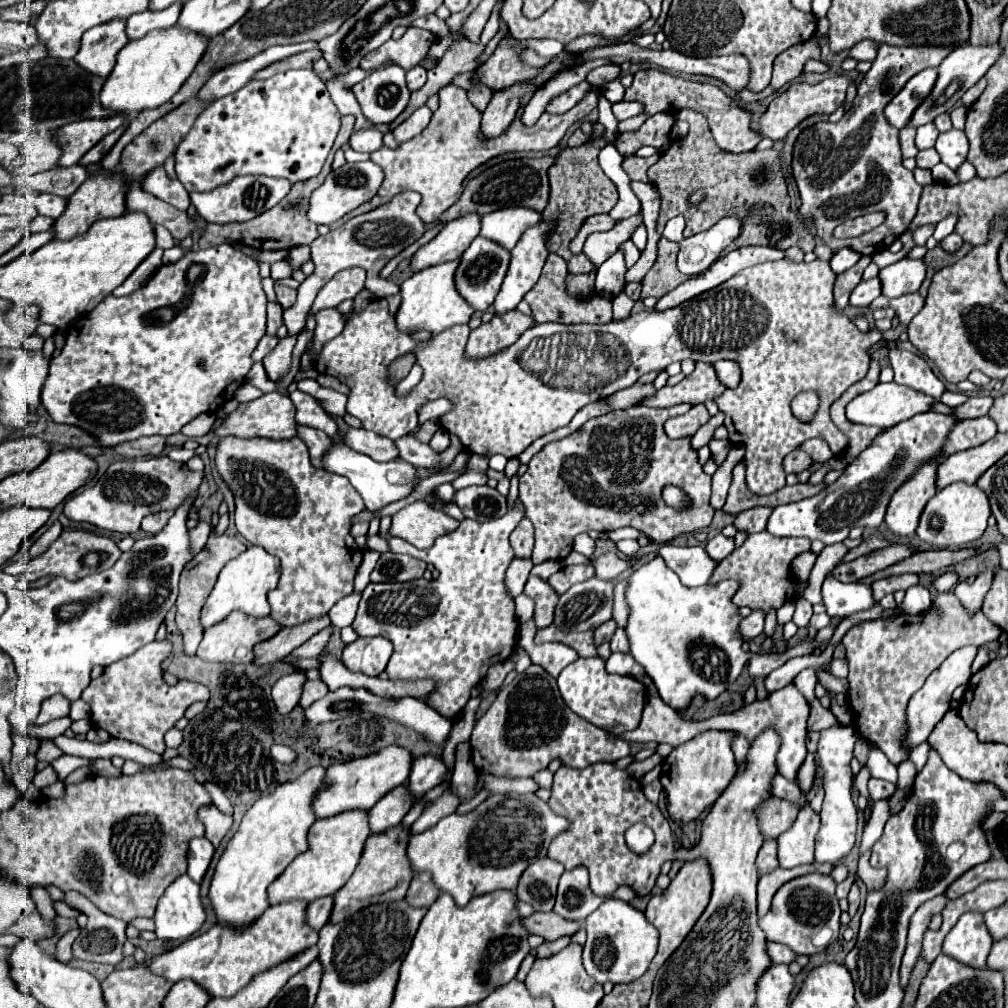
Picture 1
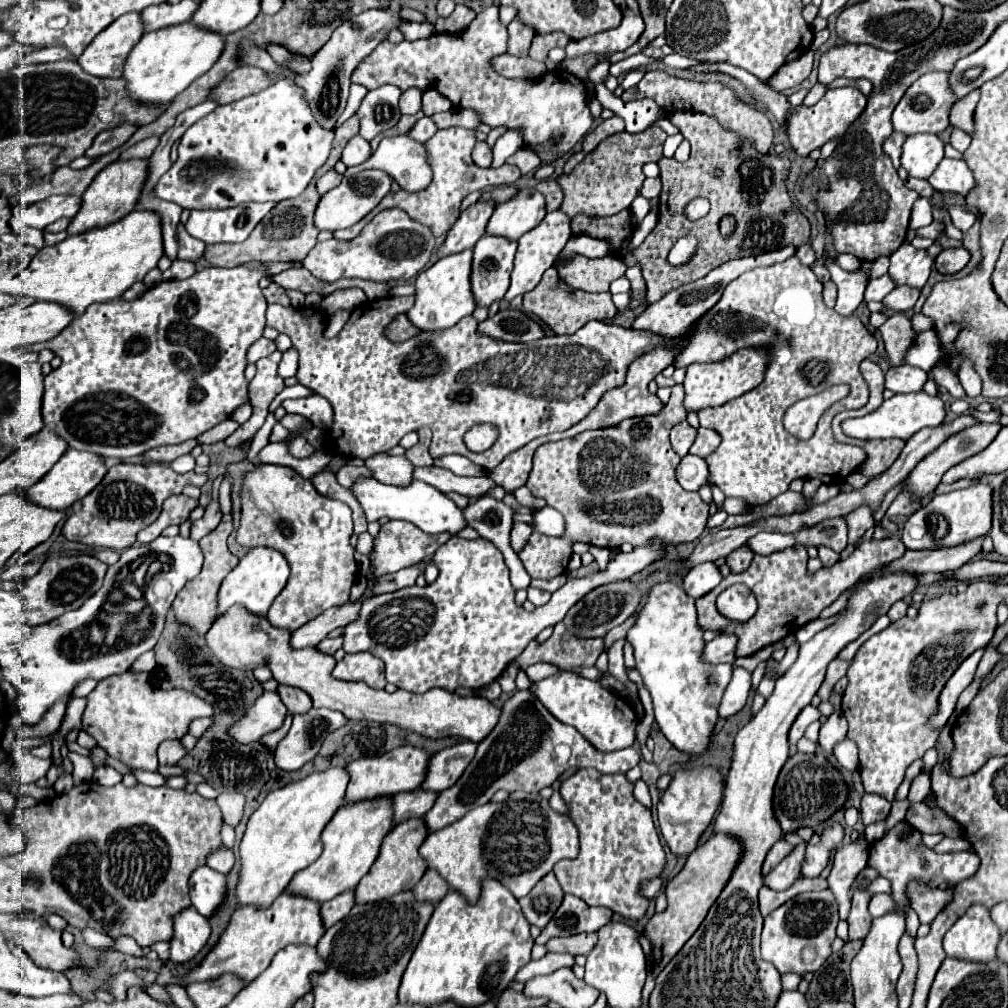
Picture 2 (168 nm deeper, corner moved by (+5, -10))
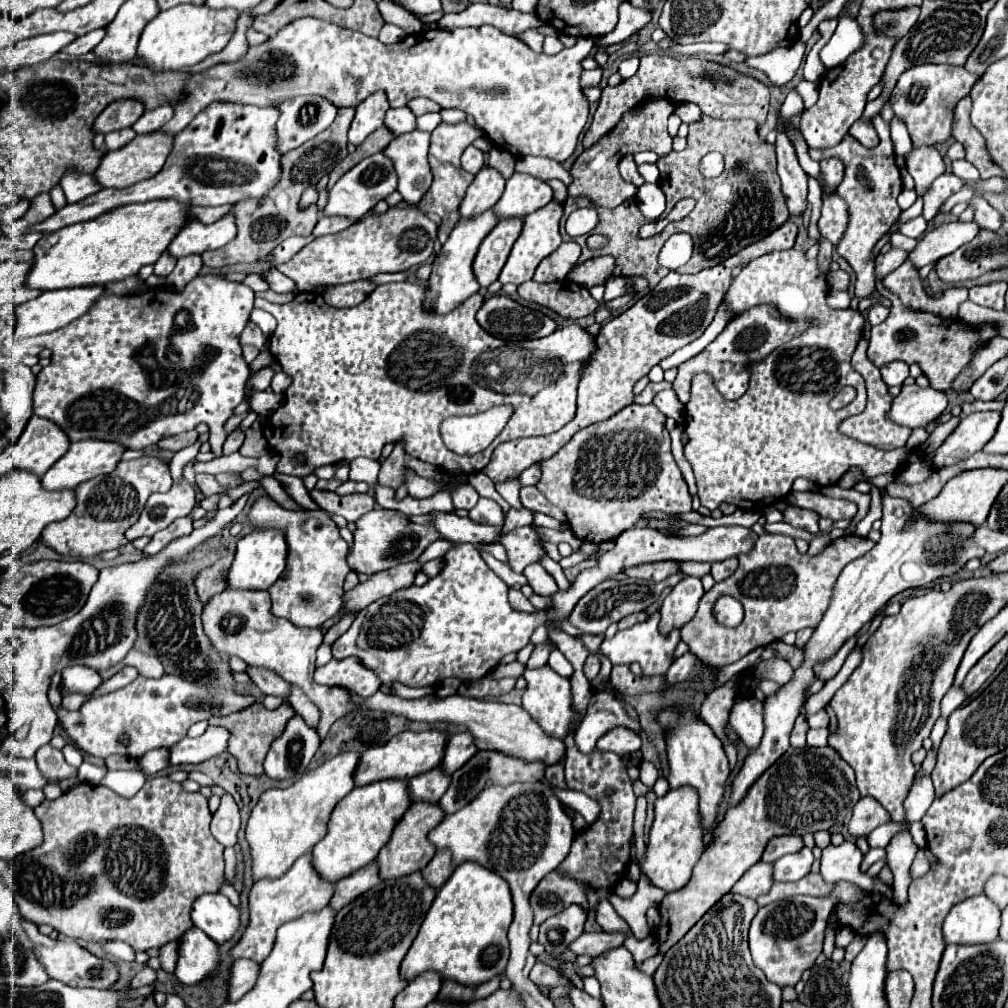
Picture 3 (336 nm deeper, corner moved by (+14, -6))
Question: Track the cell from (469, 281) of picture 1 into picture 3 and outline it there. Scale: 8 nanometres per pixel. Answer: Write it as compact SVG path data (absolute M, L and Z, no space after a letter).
M502 218L494 232L490 232L490 236L480 244L474 260L474 274L480 286L490 286L498 278L516 238L520 236L522 224L524 218Z

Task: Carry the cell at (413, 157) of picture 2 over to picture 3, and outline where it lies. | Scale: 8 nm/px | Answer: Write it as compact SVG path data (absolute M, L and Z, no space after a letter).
M414 130L404 134L402 140L392 140L384 150L398 172L398 192L410 206L418 206L422 196L432 184L432 172L428 164L430 132Z

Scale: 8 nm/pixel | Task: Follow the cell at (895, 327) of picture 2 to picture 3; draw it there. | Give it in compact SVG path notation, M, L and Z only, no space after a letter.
M876 280L876 288L880 294L890 294L888 300L892 302L890 306L890 316L886 322L874 326L870 330L870 346L868 346L868 358L876 364L888 364L892 360L902 360L906 364L918 364L922 374L928 378L930 386L934 390L952 390L954 380L958 374L972 362L974 354L994 336L998 336L998 330L994 324L966 324L958 318L942 318L932 312L922 312L922 310L912 310L904 306L896 294L892 294L882 280Z

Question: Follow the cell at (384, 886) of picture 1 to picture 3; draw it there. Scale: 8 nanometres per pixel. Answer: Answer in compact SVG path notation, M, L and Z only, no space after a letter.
M414 802L408 812L402 816L400 824L396 824L390 842L386 844L386 848L382 848L382 852L378 854L378 864L380 864L380 878L382 880L390 880L390 878L398 878L404 874L412 874L416 870L422 870L432 856L436 854L436 846L428 840L428 832L432 828L436 828L442 820L444 820L444 810L440 808L440 804L430 804L430 802Z

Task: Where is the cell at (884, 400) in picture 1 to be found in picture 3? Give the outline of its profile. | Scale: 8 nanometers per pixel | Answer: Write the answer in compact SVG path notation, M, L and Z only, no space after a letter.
M916 384L904 386L900 396L894 398L890 408L890 418L896 424L918 428L928 426L928 422L936 420L948 406L948 398L944 392L932 388L920 388Z

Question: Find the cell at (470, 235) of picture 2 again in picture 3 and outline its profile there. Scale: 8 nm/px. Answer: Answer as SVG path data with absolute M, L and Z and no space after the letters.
M484 166L476 174L476 178L470 184L470 188L466 192L466 198L460 206L462 218L470 218L470 216L476 216L478 212L484 212L484 210L492 208L504 192L504 182L506 180L498 170Z

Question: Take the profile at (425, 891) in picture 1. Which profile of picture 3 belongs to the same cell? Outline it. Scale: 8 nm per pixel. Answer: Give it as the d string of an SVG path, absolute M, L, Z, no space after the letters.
M438 850L436 856L430 860L430 864L422 870L422 876L430 886L436 890L452 876L454 864L452 864L452 854L448 850Z

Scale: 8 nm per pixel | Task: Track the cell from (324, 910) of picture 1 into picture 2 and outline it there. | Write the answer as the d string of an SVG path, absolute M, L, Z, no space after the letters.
M353 890L351 892L343 892L339 896L335 896L329 902L321 904L321 920L325 928L331 928L335 922L343 920L349 910L353 908Z

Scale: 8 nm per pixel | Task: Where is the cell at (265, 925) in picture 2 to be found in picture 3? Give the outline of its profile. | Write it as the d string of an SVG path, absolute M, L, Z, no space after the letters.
M304 854L300 856L292 868L280 876L280 878L274 878L274 880L258 880L254 886L252 886L252 892L250 892L250 924L242 936L242 940L234 946L232 950L232 958L252 958L252 960L266 960L272 946L274 946L274 940L276 940L276 930L302 916L304 912L314 912L318 908L324 908L328 906L330 898L334 894L334 884L330 884L328 880L320 878L314 864L312 864L312 854Z

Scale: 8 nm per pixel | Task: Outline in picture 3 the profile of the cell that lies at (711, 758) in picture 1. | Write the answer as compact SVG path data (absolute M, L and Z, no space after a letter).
M692 788L670 790L664 798L656 800L656 818L650 828L646 854L640 864L640 872L648 882L664 892L680 890L692 874L694 864L702 856L702 826L698 820L698 794Z

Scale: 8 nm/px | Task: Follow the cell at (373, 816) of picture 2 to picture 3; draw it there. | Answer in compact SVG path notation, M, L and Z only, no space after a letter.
M382 780L368 786L354 788L332 812L328 822L328 834L320 840L312 854L318 874L330 882L338 882L344 876L364 868L376 860L378 852L390 840L390 834L404 812L410 808L412 798L404 780Z

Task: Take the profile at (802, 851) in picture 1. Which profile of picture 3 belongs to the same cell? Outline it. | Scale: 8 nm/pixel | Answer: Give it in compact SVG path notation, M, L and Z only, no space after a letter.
M758 862L758 864L756 864L756 872L754 872L754 868L750 868L750 870L734 884L734 888L732 888L730 892L754 900L754 898L758 898L758 896L762 896L762 894L766 894L766 892L770 890L770 886L772 886L770 872L772 872L772 864Z

